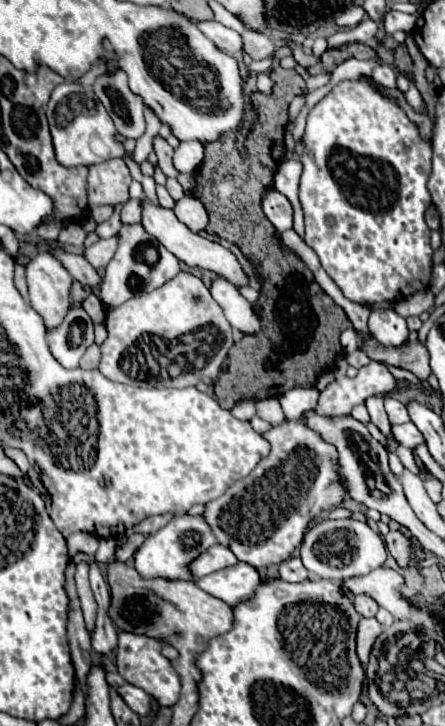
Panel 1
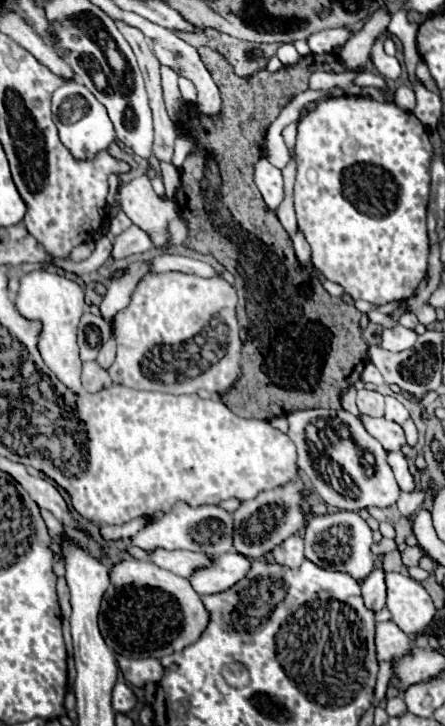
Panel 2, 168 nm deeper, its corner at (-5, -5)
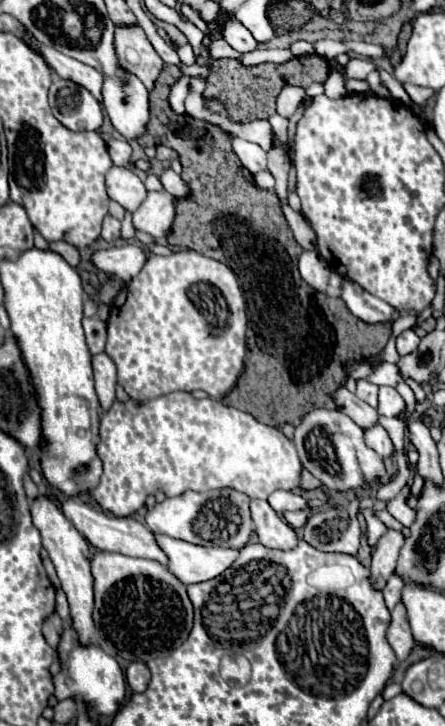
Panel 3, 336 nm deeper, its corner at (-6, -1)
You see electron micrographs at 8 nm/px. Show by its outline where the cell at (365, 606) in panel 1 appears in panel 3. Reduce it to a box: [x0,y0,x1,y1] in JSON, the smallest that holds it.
[370,529,404,591]

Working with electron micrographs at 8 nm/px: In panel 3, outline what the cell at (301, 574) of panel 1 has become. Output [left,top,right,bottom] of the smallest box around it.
[250,501,298,551]

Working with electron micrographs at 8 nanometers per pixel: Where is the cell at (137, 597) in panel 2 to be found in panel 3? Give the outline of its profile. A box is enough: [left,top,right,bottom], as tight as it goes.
[92,551,194,661]

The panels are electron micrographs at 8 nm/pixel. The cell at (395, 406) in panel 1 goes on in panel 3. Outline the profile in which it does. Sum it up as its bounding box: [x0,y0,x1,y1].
[378,387,406,417]

